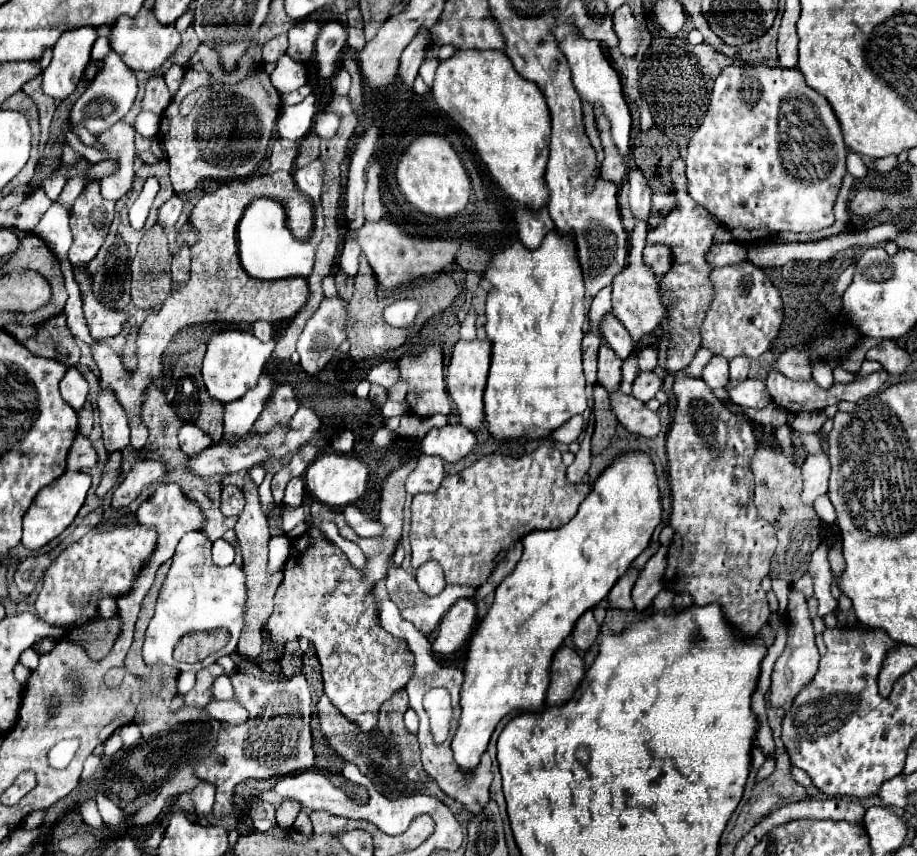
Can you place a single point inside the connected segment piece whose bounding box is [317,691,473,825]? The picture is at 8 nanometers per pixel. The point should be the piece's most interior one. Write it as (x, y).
(400, 774)

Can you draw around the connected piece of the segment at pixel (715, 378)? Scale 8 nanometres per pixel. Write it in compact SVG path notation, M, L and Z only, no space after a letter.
M715 355L709 365L705 367L703 371L703 377L701 377L711 389L719 389L719 387L725 387L727 381L729 381L729 361Z

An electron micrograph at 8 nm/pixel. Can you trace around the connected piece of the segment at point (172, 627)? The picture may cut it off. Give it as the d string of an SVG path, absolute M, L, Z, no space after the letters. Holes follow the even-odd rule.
M191 531L181 537L177 551L173 555L173 565L169 575L159 591L155 615L149 621L145 643L143 643L143 659L147 665L165 665L177 667L181 671L199 671L211 663L215 663L221 655L231 655L237 649L237 641L243 629L243 607L247 599L245 589L245 571L235 563L231 567L217 567L211 559L211 541L203 531ZM209 629L227 629L229 643L211 653L205 661L195 665L179 663L173 659L173 649L177 641L185 633L193 631L209 631Z

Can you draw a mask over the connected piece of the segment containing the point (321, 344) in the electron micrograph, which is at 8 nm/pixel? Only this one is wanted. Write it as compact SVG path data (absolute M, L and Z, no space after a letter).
M325 297L321 307L307 321L297 343L297 353L301 355L299 365L305 373L315 375L325 369L337 347L347 339L345 321L347 301Z

